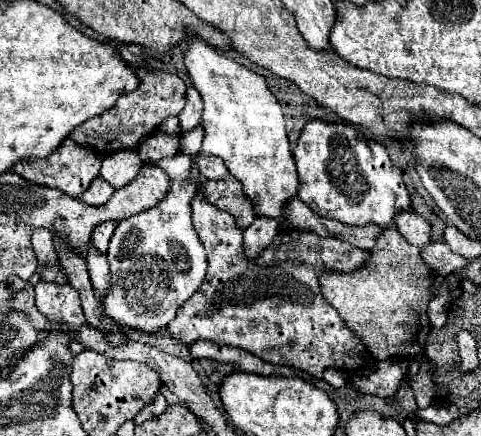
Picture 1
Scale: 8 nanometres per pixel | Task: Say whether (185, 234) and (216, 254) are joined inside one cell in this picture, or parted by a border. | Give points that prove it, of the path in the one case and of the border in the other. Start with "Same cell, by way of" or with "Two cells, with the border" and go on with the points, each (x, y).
Two cells, with the border (187, 300), (201, 288), (208, 267), (205, 248), (192, 222), (191, 205), (193, 199), (198, 194)

